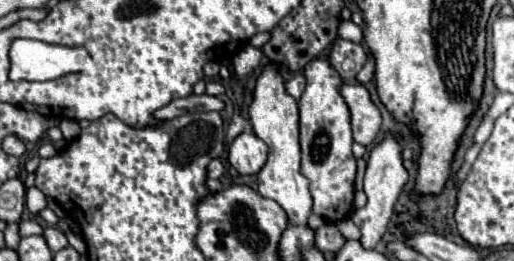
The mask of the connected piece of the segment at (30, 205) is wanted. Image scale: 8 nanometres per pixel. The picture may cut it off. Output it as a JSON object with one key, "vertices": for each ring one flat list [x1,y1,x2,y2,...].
{"vertices":[[29,187,27,189,27,201,25,201,25,205,27,205,27,209,33,215,39,215,47,207,47,199,45,199,45,195,37,187]]}

